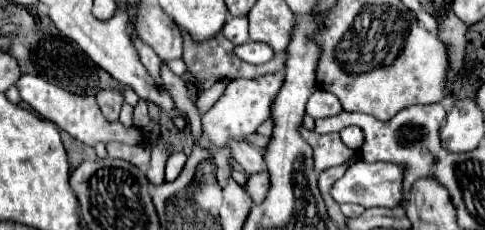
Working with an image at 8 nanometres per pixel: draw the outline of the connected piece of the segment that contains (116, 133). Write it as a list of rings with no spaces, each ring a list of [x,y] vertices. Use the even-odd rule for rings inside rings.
[[[23,74],[17,82],[17,88],[19,88],[19,94],[23,98],[23,102],[27,102],[39,116],[43,116],[45,120],[51,120],[55,126],[59,126],[61,130],[65,130],[67,134],[71,134],[73,138],[89,144],[89,146],[95,146],[95,142],[103,140],[103,142],[127,142],[127,144],[139,144],[143,138],[141,138],[141,132],[131,126],[131,128],[125,128],[121,122],[107,122],[95,102],[95,98],[91,96],[77,96],[77,94],[71,94],[59,86],[51,86],[49,82],[45,82],[43,78],[39,76],[31,76],[31,74]]]

